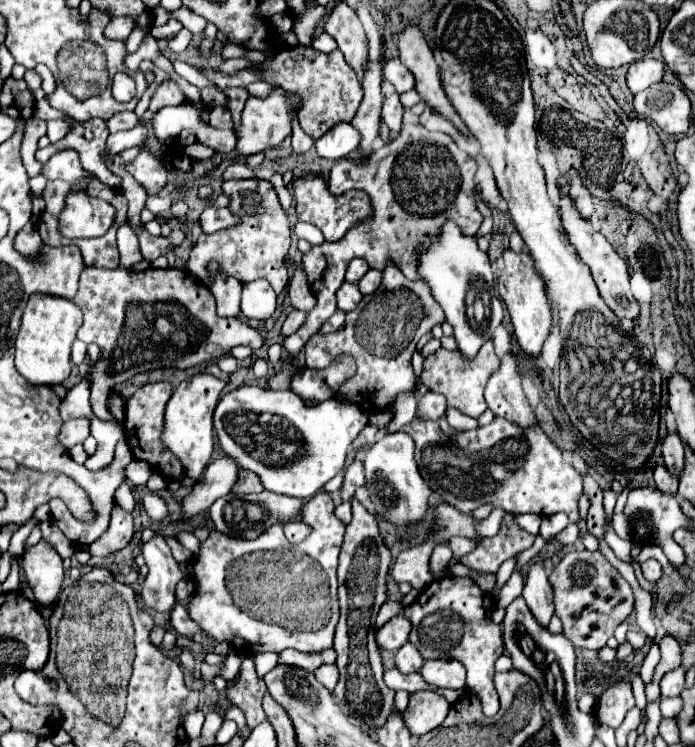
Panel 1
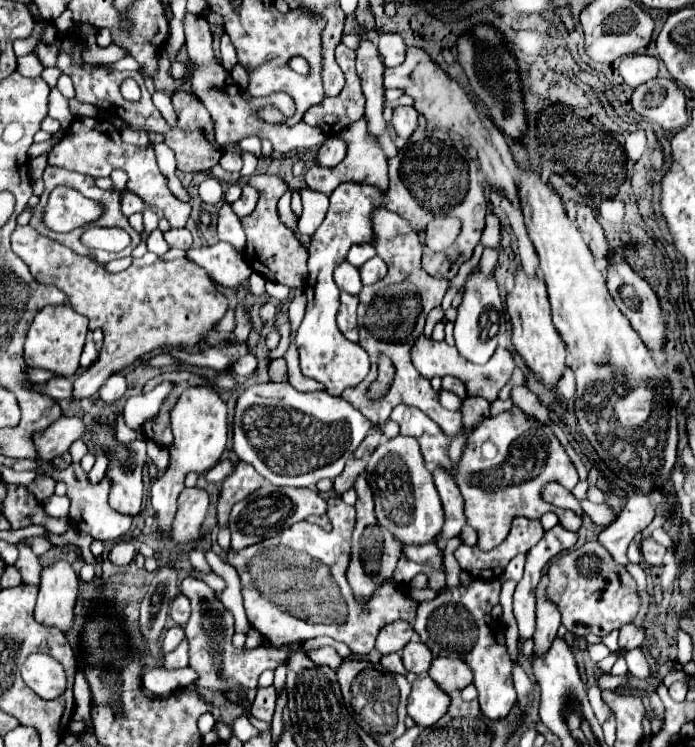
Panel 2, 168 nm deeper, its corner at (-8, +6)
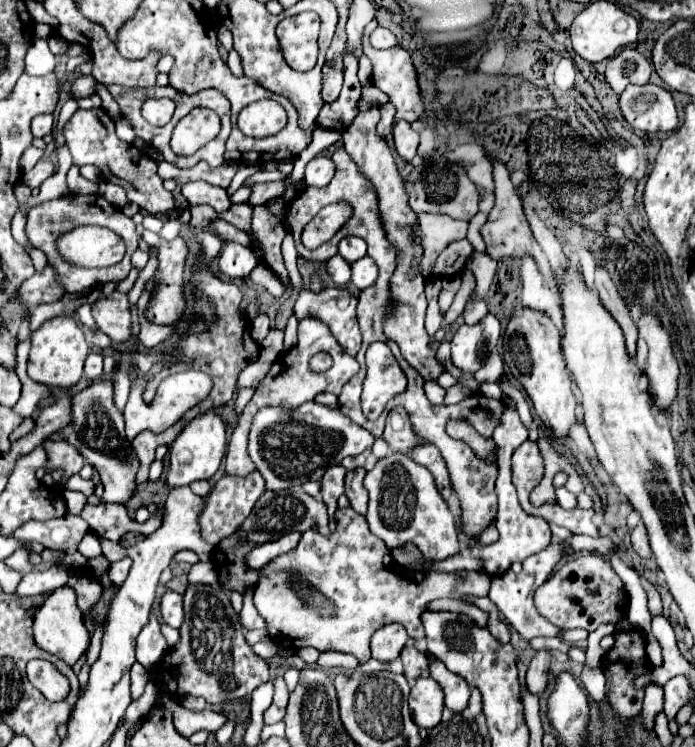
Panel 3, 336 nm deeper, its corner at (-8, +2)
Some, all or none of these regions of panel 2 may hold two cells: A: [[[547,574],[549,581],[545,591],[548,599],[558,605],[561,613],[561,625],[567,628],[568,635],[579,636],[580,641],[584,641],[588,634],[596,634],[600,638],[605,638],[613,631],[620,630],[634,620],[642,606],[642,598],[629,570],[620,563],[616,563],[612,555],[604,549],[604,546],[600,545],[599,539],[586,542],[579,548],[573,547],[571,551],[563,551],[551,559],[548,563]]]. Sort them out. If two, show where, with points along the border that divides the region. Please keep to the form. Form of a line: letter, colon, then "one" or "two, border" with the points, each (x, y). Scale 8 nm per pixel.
A: one

